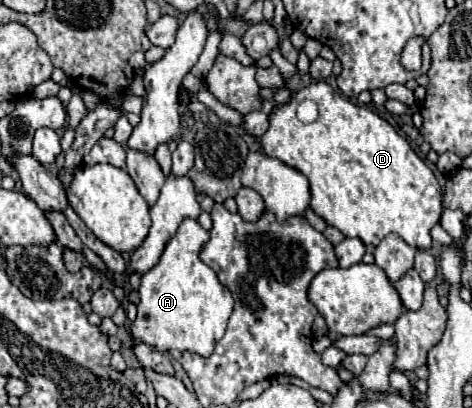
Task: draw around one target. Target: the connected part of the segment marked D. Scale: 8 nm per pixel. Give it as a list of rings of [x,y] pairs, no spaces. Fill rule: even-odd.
[[[326,81],[310,83],[308,87],[294,91],[290,101],[284,105],[274,105],[268,115],[270,127],[260,137],[262,151],[268,157],[278,157],[286,165],[304,173],[312,189],[312,211],[320,215],[328,225],[342,231],[344,237],[360,237],[368,247],[376,247],[386,233],[398,233],[408,245],[416,249],[430,249],[432,237],[430,229],[438,223],[442,213],[442,193],[432,169],[422,161],[408,141],[398,135],[398,131],[380,115],[368,107],[360,107],[340,93],[336,93]],[[312,99],[318,105],[318,119],[310,125],[296,117],[296,107],[300,101]]]

